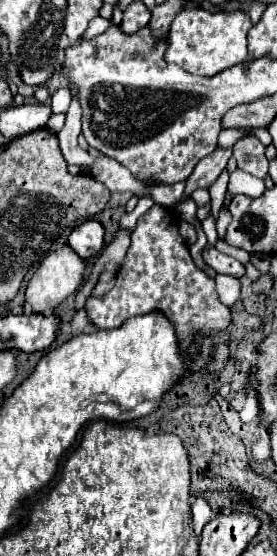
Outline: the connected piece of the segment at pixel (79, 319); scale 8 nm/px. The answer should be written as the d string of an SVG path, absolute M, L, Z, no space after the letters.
M77 311L75 317L71 319L71 335L79 335L79 333L92 333L98 331L95 326L87 319L85 311Z

